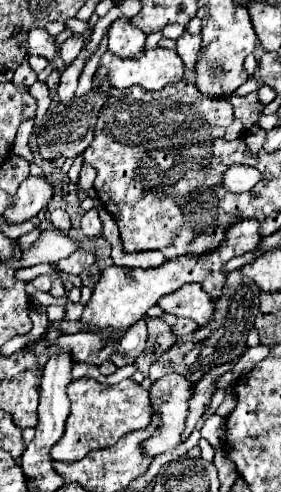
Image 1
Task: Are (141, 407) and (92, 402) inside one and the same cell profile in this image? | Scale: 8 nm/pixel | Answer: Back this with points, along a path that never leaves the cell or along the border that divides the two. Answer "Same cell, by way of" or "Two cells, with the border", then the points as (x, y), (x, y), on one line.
Same cell, by way of (104, 418)

